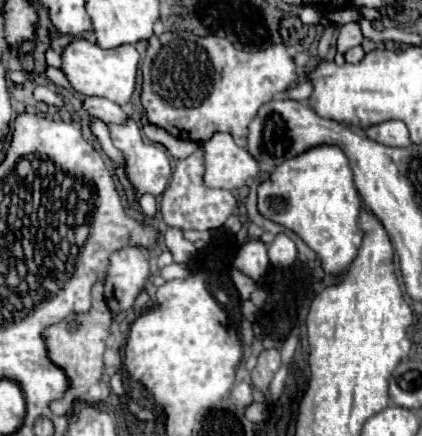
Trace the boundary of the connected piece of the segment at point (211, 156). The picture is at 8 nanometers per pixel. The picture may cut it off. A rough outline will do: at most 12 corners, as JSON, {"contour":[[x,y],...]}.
{"contour":[[216,132],[198,142],[208,188],[242,188],[260,174],[246,148]]}

